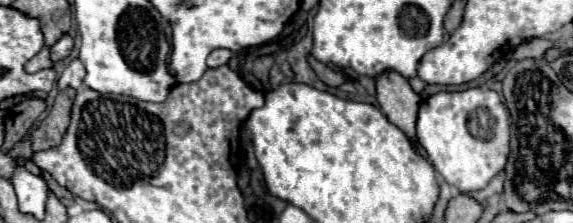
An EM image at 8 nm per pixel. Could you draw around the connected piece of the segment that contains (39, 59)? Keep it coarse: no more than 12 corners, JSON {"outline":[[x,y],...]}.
{"outline":[[33,56],[27,64],[27,72],[39,72],[53,62],[49,56]]}

